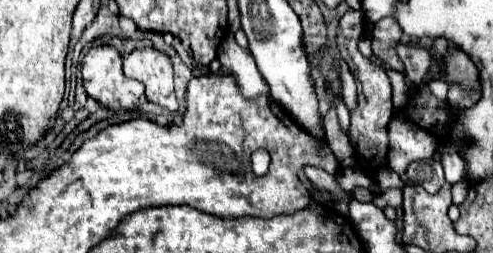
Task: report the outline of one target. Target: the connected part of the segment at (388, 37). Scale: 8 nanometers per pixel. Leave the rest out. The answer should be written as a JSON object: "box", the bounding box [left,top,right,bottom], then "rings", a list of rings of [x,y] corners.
{"box":[373,17,403,73],"rings":[[[385,17],[385,19],[377,21],[375,27],[373,27],[373,53],[383,63],[387,63],[391,69],[403,73],[403,63],[401,63],[401,59],[397,57],[397,53],[393,49],[399,43],[401,33],[403,31],[401,31],[395,17]]]}

